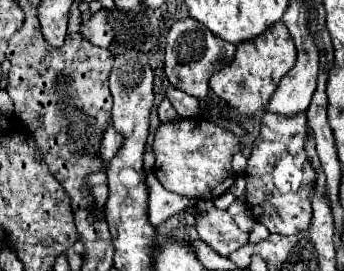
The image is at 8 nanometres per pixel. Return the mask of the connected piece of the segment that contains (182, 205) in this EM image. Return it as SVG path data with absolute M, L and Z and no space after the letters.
M145 173L145 183L149 189L149 221L155 227L167 221L171 215L197 205L195 199L187 199L187 197L165 191L153 173Z

